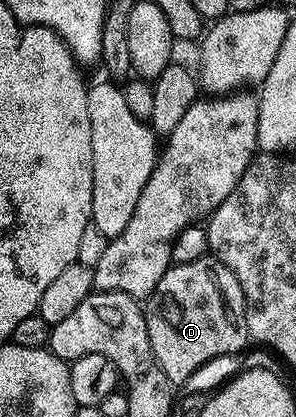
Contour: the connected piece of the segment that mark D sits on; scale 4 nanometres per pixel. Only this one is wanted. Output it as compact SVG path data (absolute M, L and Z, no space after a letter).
M210 254L196 258L196 262L171 263L164 278L156 282L154 293L145 301L144 311L148 342L152 342L152 354L160 370L164 370L168 382L175 386L183 386L206 362L220 358L221 355L238 356L241 348L251 343L244 290L240 290L236 274L226 271L224 262L214 259Z

